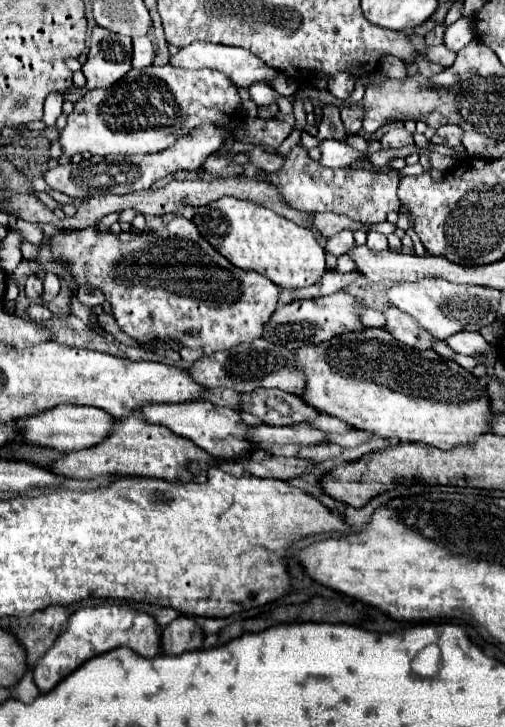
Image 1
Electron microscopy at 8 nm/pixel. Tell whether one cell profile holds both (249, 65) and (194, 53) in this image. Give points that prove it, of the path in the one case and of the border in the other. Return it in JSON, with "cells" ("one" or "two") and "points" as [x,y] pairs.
{"cells":"one","points":[[222,53]]}

